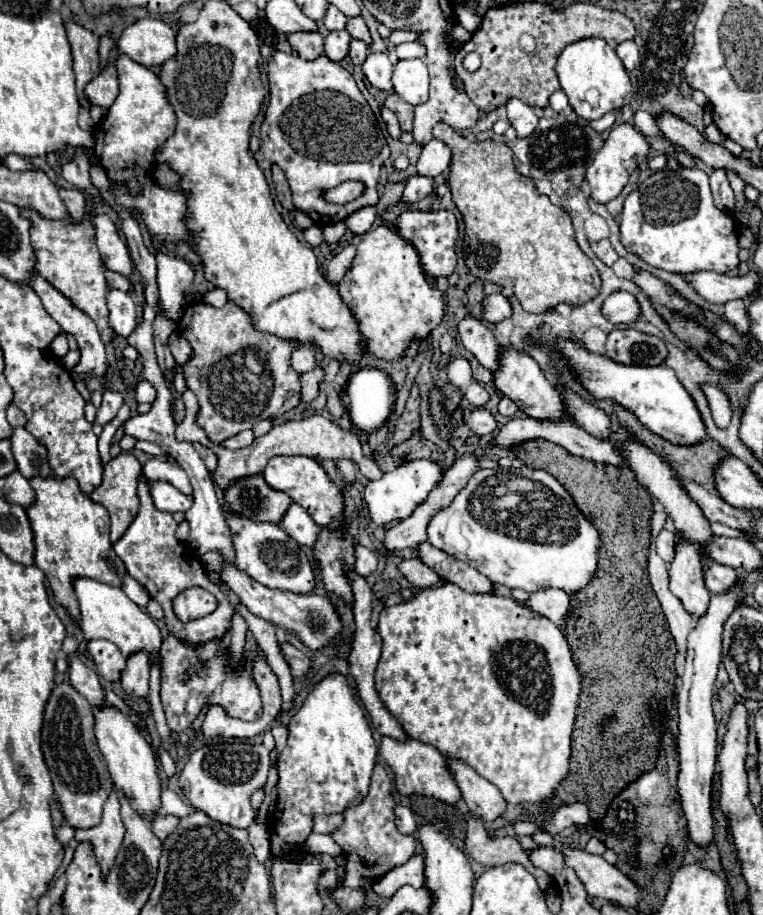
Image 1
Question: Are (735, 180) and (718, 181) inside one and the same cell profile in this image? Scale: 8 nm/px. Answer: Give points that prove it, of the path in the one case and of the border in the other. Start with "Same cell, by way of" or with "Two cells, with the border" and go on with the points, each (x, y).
Two cells, with the border (727, 173), (728, 180), (730, 181), (730, 186), (732, 187), (732, 190), (735, 195), (735, 213)

